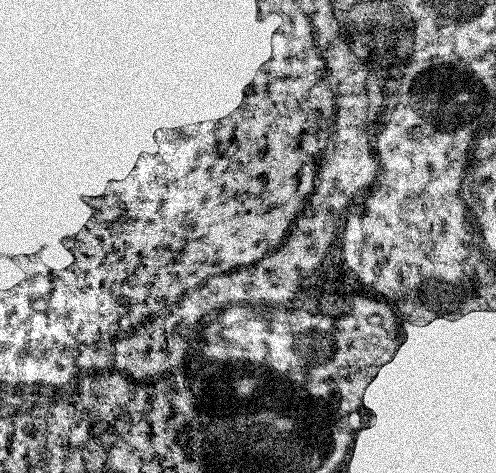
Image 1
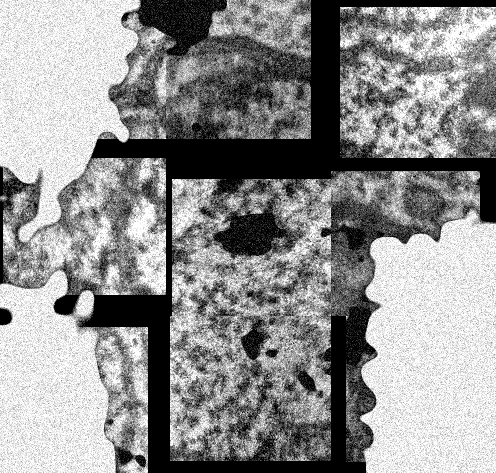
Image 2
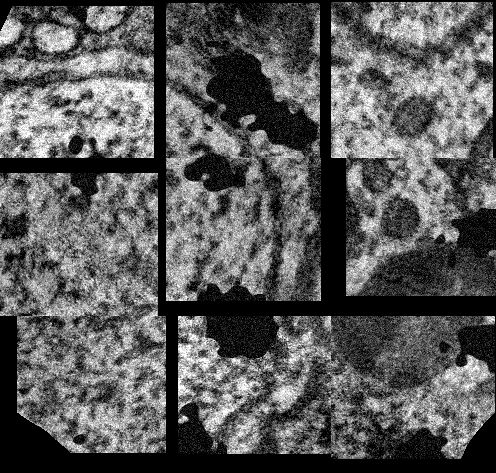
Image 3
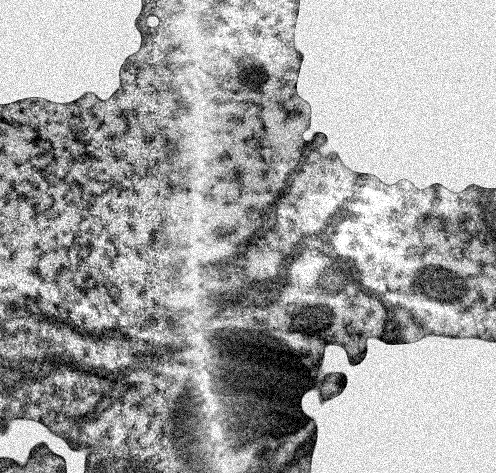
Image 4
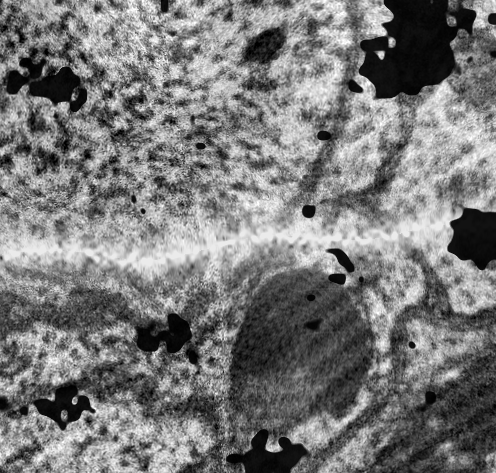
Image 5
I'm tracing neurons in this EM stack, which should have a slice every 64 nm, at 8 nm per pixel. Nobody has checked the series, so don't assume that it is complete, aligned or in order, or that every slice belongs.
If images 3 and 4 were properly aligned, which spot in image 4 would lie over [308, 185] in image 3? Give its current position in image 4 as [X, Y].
[288, 254]

